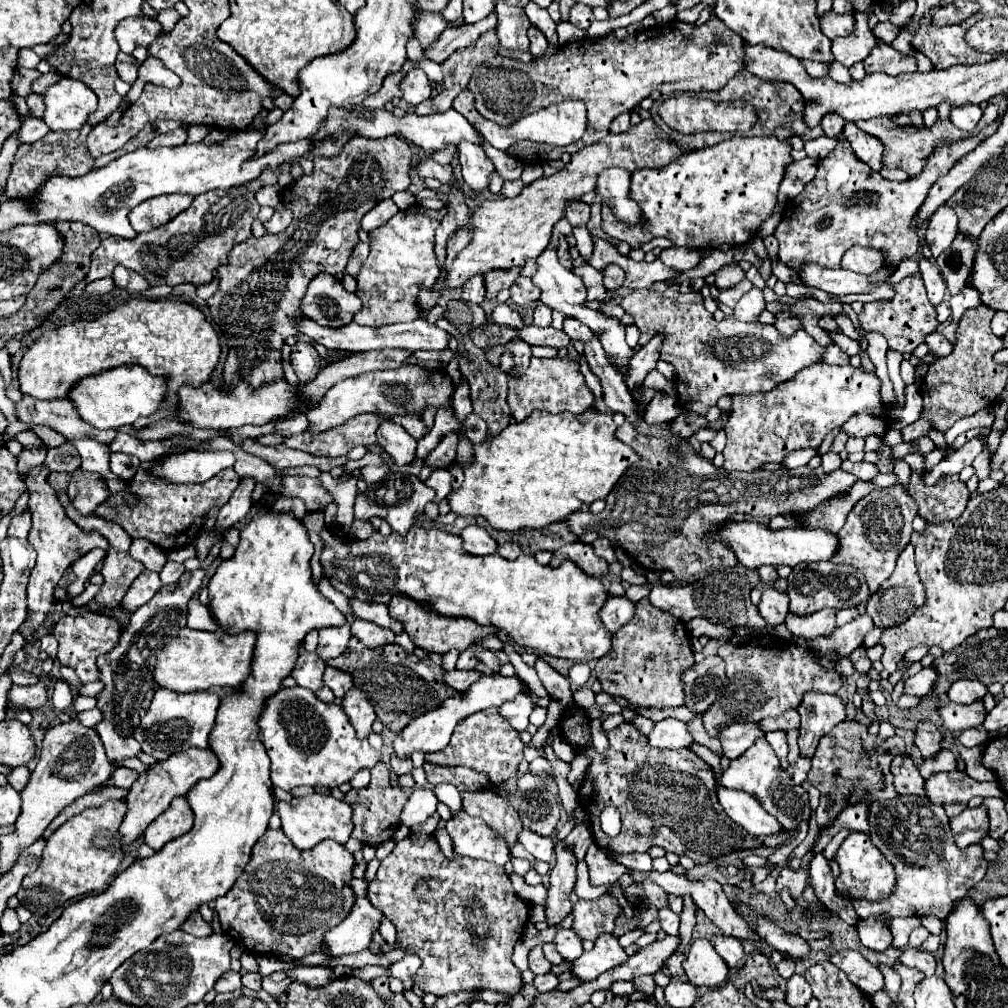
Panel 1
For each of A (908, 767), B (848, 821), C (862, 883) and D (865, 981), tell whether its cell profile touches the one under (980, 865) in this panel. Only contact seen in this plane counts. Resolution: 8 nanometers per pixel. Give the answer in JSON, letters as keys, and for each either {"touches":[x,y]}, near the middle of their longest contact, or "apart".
{"A":{"touches":[912,795]},"B":{"touches":[868,821]},"C":{"touches":[893,868]},"D":"apart"}

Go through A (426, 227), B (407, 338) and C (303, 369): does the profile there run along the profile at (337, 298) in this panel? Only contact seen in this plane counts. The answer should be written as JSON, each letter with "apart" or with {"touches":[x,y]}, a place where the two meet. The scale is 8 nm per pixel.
{"A":{"touches":[361,304]},"B":{"touches":[326,326]},"C":"apart"}

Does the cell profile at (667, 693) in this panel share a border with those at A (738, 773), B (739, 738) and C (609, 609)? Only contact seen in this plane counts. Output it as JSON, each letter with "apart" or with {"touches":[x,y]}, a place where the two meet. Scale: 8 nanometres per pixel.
{"A":"apart","B":"apart","C":{"touches":[628,622]}}

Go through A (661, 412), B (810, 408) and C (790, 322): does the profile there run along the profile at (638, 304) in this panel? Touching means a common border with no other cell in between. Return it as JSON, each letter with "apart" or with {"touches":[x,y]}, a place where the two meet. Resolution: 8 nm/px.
{"A":{"touches":[678,402]},"B":{"touches":[778,383]},"C":{"touches":[785,335]}}

